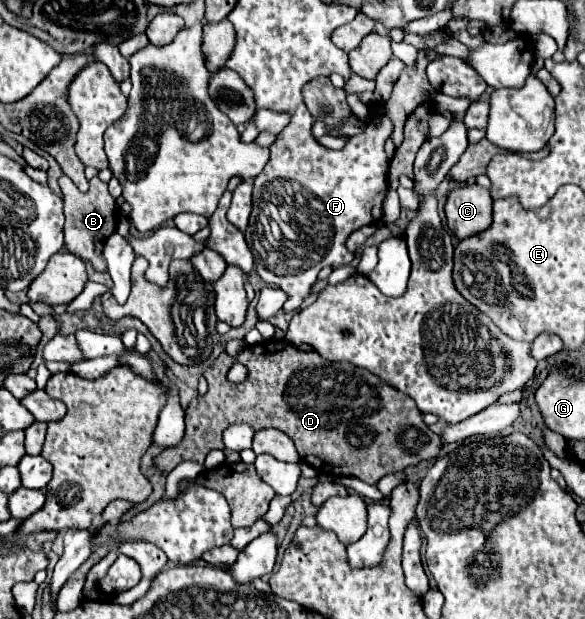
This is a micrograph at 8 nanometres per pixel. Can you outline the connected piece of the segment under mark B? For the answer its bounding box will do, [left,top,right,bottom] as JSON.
[59,175,117,272]

